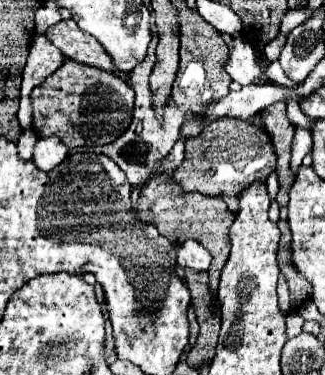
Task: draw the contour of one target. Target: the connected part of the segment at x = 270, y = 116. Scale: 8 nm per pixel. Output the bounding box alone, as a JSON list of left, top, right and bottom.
[260,102,296,208]

